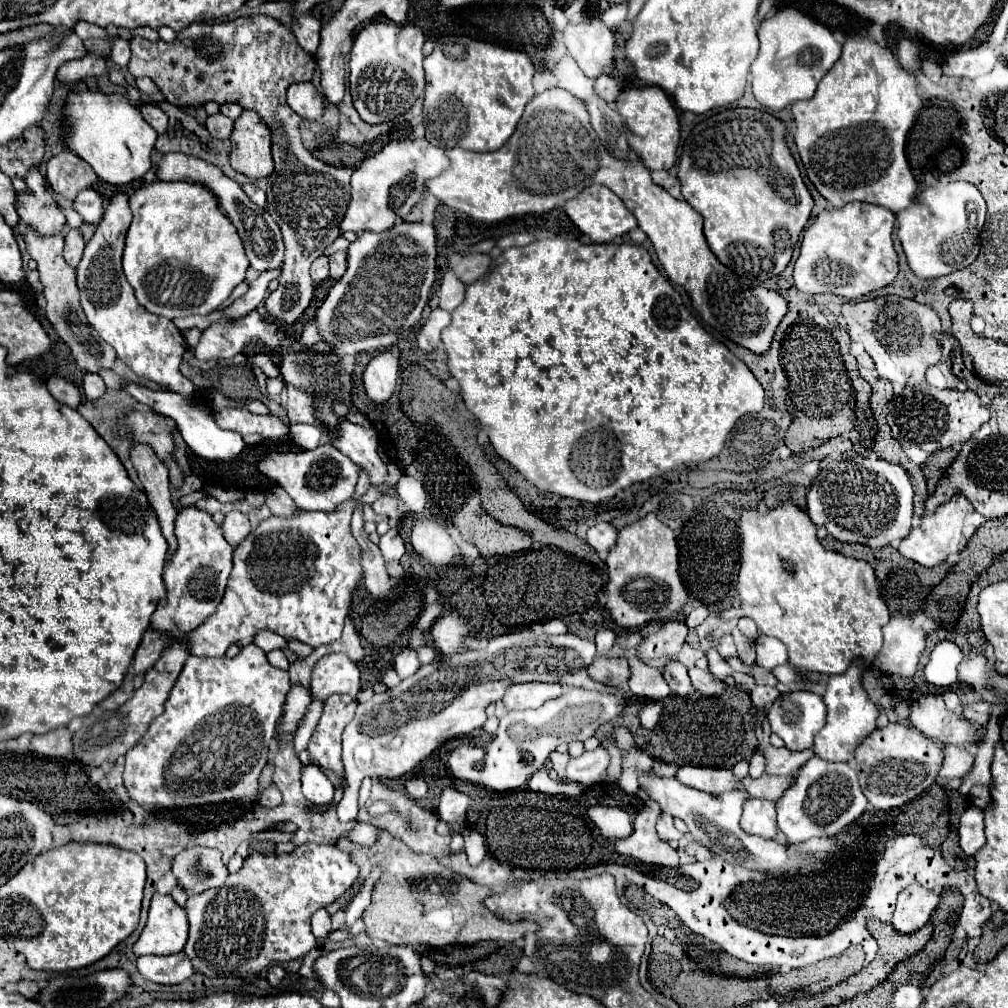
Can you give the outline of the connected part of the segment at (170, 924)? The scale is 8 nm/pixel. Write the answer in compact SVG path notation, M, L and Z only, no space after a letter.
M154 893L150 915L140 939L134 943L136 955L172 955L180 953L188 939L186 909L172 895Z

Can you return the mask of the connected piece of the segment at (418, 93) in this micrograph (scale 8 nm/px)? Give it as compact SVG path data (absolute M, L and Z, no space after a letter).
M368 23L350 51L350 93L358 115L366 123L386 123L404 115L424 95L422 43L424 33L414 25Z

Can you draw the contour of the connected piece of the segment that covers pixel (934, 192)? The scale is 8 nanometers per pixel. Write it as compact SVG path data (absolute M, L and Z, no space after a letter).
M968 181L936 183L896 215L898 239L910 269L922 279L934 279L968 267L980 251L980 233L986 219L986 201L976 185Z

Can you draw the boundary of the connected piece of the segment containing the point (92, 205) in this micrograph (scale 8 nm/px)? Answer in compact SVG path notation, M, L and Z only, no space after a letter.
M86 189L78 193L78 199L74 201L74 209L82 215L86 223L98 223L104 215L104 203L102 197L94 189Z

